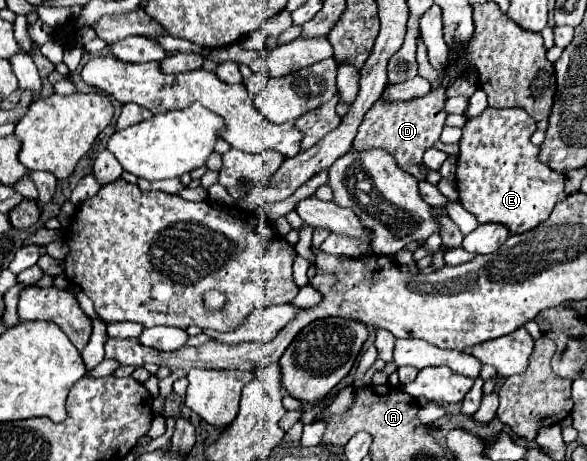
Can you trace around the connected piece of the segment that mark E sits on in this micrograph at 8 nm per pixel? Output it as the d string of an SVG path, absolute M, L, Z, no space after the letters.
M486 108L480 116L468 118L464 124L464 136L460 140L458 154L458 172L456 172L456 188L460 194L460 204L472 212L480 224L484 222L500 222L510 228L512 234L526 232L536 228L542 220L546 220L556 206L566 198L564 192L564 174L554 172L546 164L538 160L538 146L530 142L530 136L536 130L536 122L522 108Z

